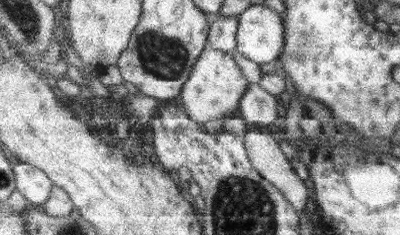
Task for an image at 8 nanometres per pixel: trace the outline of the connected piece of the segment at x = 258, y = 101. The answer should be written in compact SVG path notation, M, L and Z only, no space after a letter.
M251 83L244 98L241 98L240 112L250 126L265 129L277 121L279 101L259 83Z

